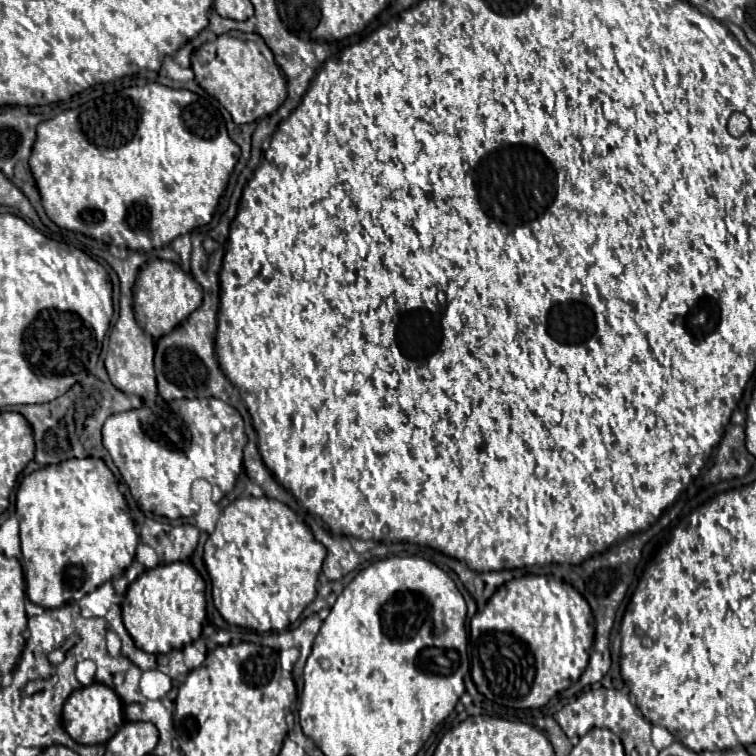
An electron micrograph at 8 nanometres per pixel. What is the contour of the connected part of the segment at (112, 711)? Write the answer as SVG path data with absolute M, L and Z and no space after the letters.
M94 682L90 686L84 686L76 692L72 692L72 696L66 700L64 710L62 710L62 724L66 728L66 732L80 744L104 744L108 742L118 728L122 726L122 702L118 698L118 694L114 692L114 688Z

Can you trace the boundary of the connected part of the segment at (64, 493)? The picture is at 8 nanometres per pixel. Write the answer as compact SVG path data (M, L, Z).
M72 458L24 476L16 494L16 518L20 522L22 564L30 602L42 608L58 608L70 600L80 600L100 584L122 574L132 564L140 540L128 512L130 508L118 490L114 474L100 458Z

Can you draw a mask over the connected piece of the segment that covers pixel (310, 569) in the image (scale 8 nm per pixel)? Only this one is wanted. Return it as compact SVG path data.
M266 496L238 498L224 508L216 522L216 530L204 544L204 564L212 578L214 604L222 618L232 626L252 628L256 632L286 630L316 598L318 576L322 572L326 554L326 546L314 538L312 530L284 502Z

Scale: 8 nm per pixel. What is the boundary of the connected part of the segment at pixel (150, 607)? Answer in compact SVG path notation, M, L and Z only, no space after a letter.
M190 562L158 564L140 574L128 586L122 602L122 622L134 644L148 654L168 654L168 650L180 650L198 640L206 620L204 588L202 576Z

